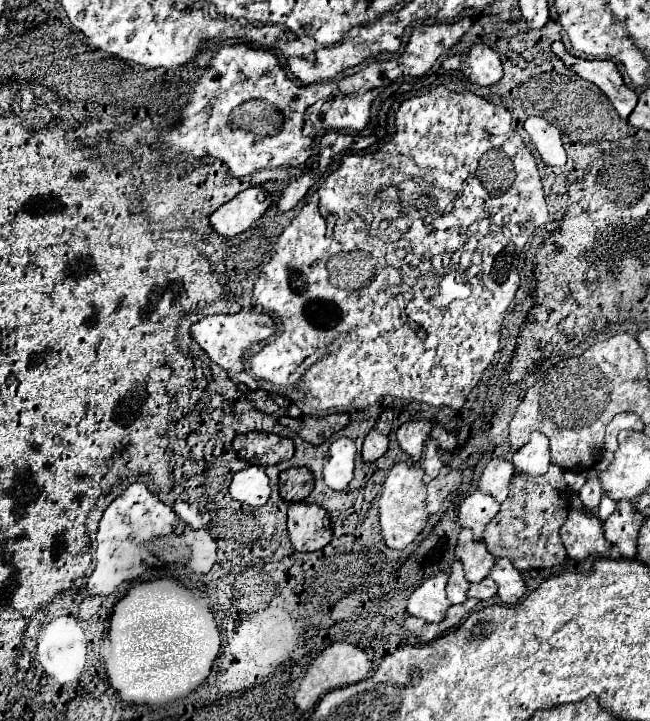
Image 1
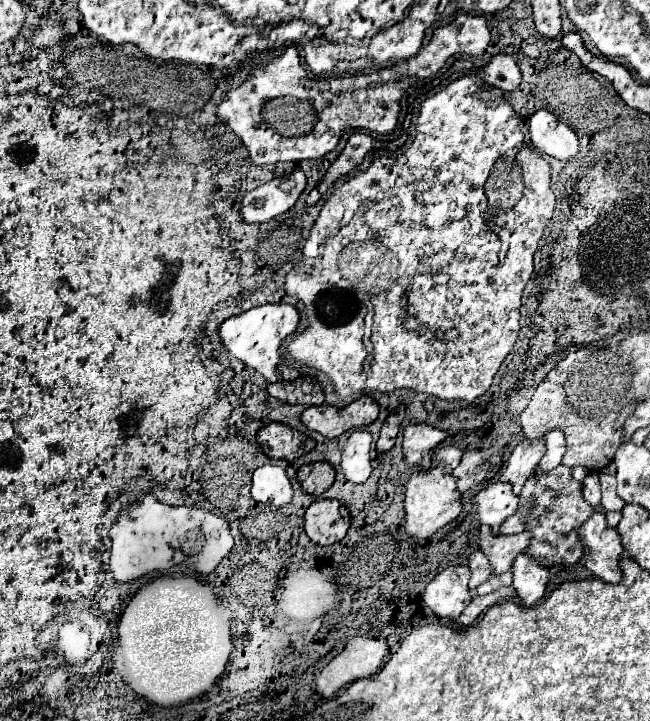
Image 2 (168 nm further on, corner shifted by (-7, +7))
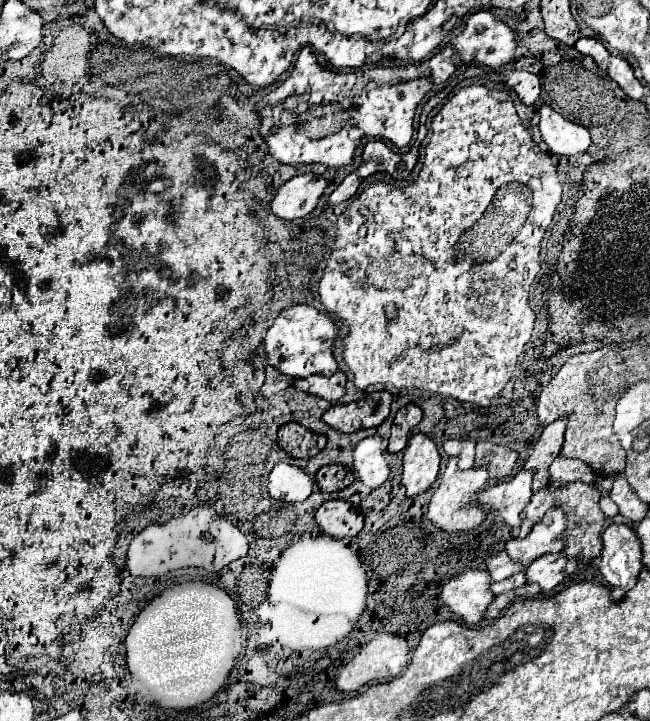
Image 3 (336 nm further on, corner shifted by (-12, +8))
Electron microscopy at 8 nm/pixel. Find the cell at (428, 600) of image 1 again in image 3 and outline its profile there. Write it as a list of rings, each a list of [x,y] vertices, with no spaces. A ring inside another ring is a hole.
[[[466,569],[442,587],[440,597],[466,625],[476,625],[482,621],[488,601],[494,599],[488,587],[490,579],[486,571]]]

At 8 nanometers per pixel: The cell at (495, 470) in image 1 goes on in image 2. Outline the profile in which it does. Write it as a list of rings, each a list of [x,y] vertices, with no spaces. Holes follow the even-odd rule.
[[[539,436],[537,440],[523,440],[515,446],[509,462],[505,464],[503,472],[501,472],[501,482],[509,482],[513,484],[513,492],[519,494],[525,480],[537,472],[539,460],[545,452],[545,444],[543,444],[543,436]]]

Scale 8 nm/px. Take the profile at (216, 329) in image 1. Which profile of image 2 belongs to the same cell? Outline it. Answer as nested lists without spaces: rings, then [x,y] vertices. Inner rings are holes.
[[[265,304],[265,306],[257,306],[251,308],[239,316],[233,316],[229,320],[225,320],[219,326],[219,336],[223,338],[227,350],[241,360],[243,364],[247,364],[249,368],[257,370],[259,374],[263,374],[269,382],[277,382],[277,380],[297,380],[301,376],[301,372],[293,366],[289,366],[287,362],[283,362],[281,358],[281,342],[293,334],[299,326],[299,310],[295,306],[289,304]]]

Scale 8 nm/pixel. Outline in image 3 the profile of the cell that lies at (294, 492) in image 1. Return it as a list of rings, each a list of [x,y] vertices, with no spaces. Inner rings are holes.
[[[324,465],[316,473],[316,483],[322,493],[334,493],[348,487],[354,481],[354,475],[344,465]]]

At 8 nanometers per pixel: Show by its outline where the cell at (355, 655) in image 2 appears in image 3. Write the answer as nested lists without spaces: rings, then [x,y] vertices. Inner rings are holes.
[[[378,633],[370,643],[366,643],[360,649],[358,655],[354,655],[346,665],[342,665],[342,669],[336,677],[336,689],[344,691],[344,693],[352,693],[370,683],[392,681],[408,665],[408,659],[410,659],[410,651],[408,651],[408,643],[404,637],[390,635],[390,633]]]

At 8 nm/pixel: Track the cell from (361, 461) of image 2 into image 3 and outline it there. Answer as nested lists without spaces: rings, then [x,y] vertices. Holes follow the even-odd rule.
[[[372,435],[364,437],[354,447],[354,471],[360,475],[360,481],[368,487],[380,487],[388,479],[388,465],[382,455],[382,437]]]

